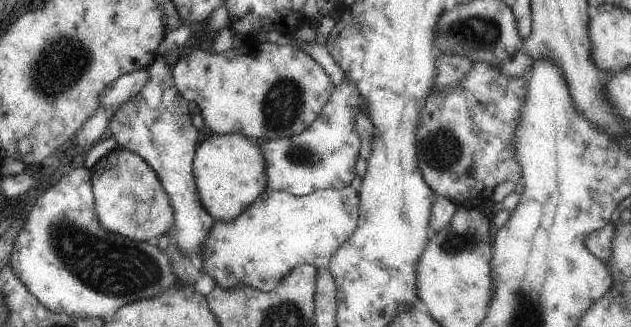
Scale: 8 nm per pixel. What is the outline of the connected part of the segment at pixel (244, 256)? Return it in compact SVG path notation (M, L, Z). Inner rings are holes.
M350 185L342 189L319 189L306 195L264 190L240 215L225 222L214 221L202 242L200 272L210 276L215 285L224 289L245 285L269 291L298 264L307 263L315 268L325 268L332 254L355 230L358 202L358 193Z

